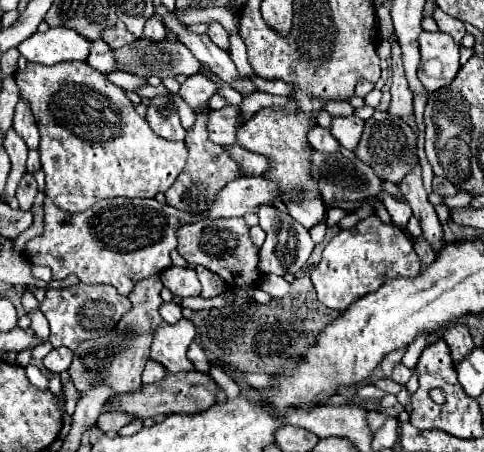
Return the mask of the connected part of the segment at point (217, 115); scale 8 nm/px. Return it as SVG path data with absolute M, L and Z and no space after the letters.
M227 106L221 110L207 110L207 134L209 140L215 144L235 144L235 128L239 108L237 106Z

